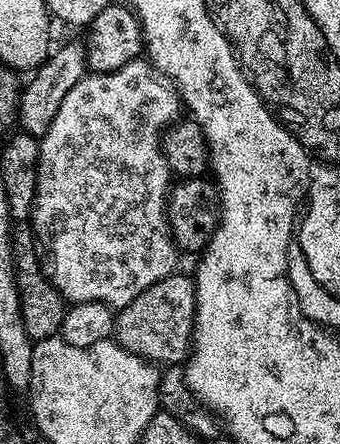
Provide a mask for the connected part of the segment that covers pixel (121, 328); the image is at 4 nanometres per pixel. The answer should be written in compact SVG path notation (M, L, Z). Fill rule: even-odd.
M175 272L152 284L152 288L144 288L144 292L140 292L132 304L121 307L114 319L113 341L146 362L163 367L185 363L190 357L194 341L196 296L193 277L189 273L182 273Z

